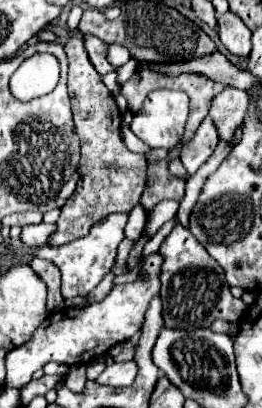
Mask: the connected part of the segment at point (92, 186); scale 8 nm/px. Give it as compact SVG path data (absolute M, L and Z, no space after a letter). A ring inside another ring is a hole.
M72 35L64 45L68 55L68 93L72 101L72 115L76 123L76 133L80 137L80 181L74 195L62 207L56 231L48 237L50 247L62 247L74 239L86 237L90 227L110 213L132 211L138 205L140 195L146 185L146 157L136 155L126 149L120 133L120 109L112 93L102 83L100 75L94 71L80 35Z

